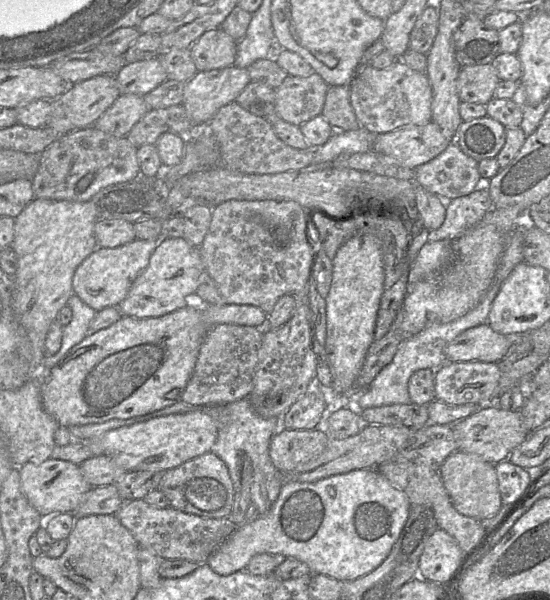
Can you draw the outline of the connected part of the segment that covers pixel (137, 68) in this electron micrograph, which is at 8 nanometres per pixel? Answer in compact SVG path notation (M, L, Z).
M160 57L127 63L115 75L120 95L145 95L167 79Z

